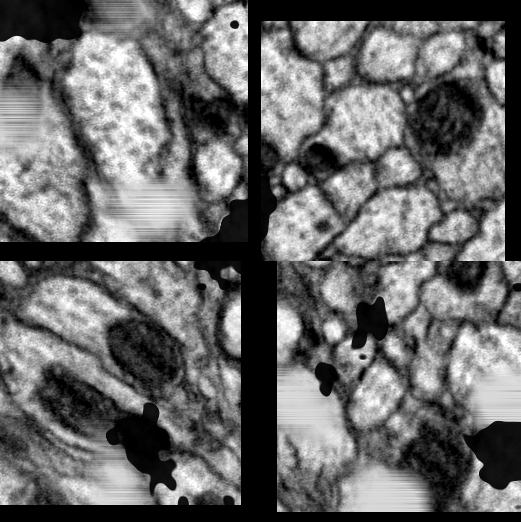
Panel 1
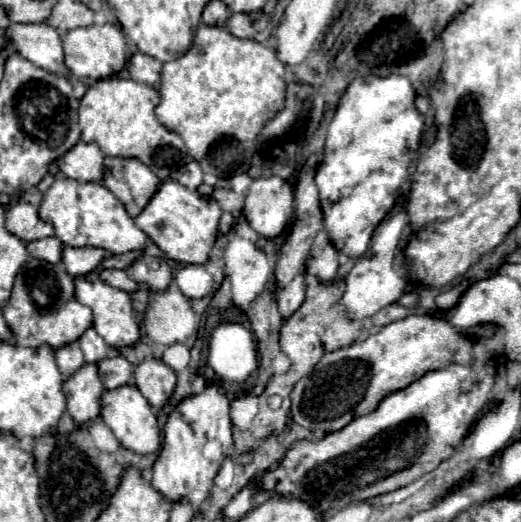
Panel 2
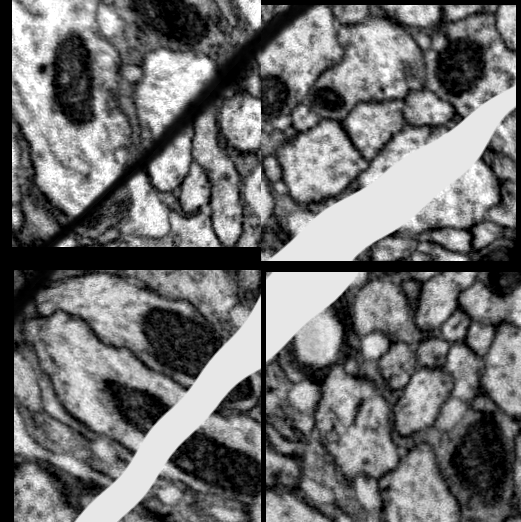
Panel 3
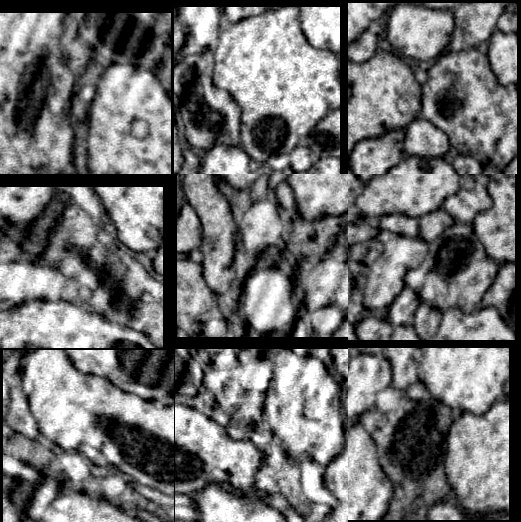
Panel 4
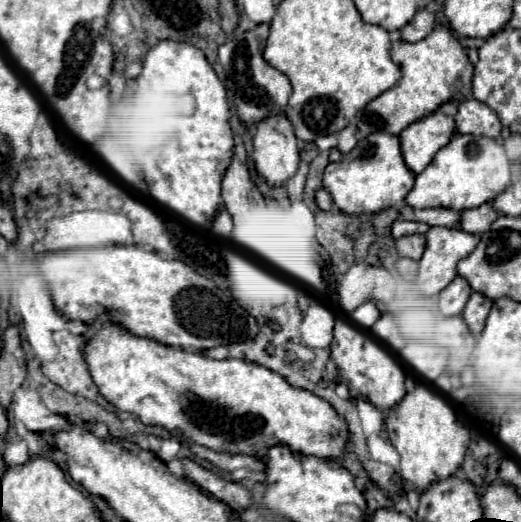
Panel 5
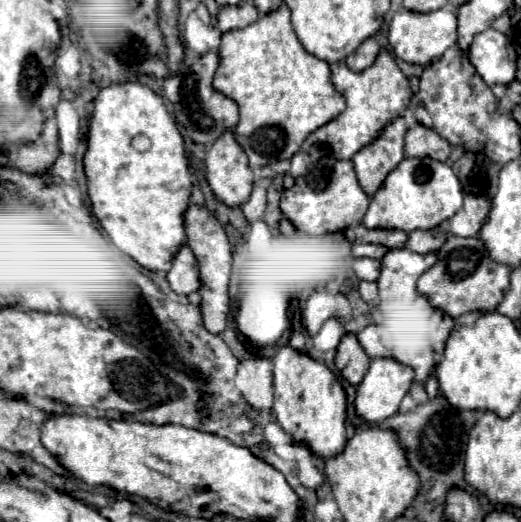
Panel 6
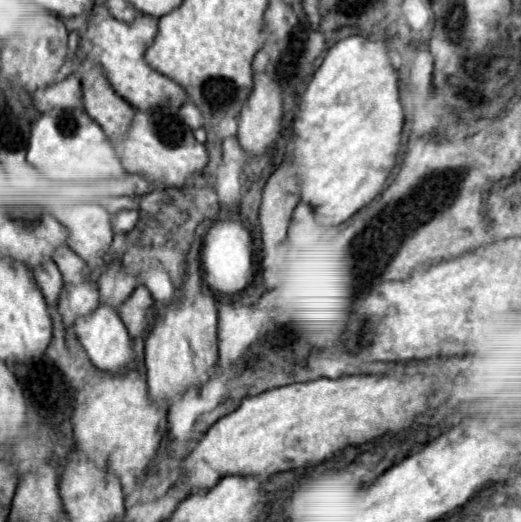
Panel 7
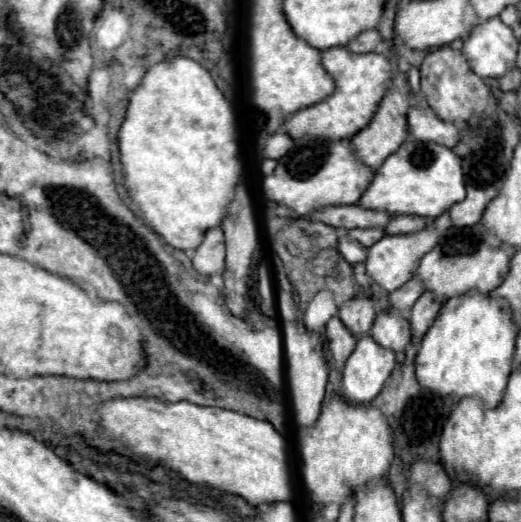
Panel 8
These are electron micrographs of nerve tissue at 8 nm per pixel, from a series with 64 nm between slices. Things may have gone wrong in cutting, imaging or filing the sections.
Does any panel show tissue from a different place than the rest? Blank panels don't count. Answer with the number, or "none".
none

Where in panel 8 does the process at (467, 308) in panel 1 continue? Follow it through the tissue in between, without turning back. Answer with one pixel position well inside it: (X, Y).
(467, 258)

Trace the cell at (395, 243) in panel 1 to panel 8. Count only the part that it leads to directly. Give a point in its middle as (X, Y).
(424, 178)

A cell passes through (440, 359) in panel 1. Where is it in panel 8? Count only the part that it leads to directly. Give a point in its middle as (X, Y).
(392, 330)

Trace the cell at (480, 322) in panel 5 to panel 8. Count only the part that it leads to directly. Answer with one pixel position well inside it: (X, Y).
(424, 312)

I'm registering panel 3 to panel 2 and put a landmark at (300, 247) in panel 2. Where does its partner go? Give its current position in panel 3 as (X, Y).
(212, 172)

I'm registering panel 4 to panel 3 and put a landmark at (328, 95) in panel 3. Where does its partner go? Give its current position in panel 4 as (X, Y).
(326, 138)

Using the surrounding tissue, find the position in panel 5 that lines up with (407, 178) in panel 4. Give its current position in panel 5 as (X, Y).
(456, 173)

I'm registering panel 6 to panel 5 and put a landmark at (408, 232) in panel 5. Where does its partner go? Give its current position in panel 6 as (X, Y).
(364, 257)

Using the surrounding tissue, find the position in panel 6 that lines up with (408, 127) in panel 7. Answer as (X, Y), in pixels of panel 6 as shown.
(81, 175)

